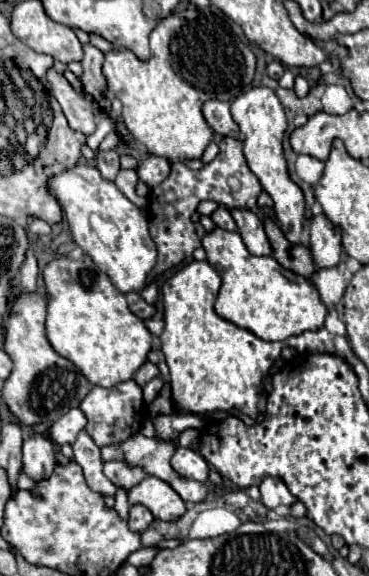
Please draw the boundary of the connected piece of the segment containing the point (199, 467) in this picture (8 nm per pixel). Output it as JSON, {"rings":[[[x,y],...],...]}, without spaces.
{"rings":[[[179,446],[171,458],[171,466],[177,474],[191,478],[191,480],[207,482],[207,478],[209,478],[209,464],[205,462],[205,458],[201,454],[197,454],[191,448]]]}

